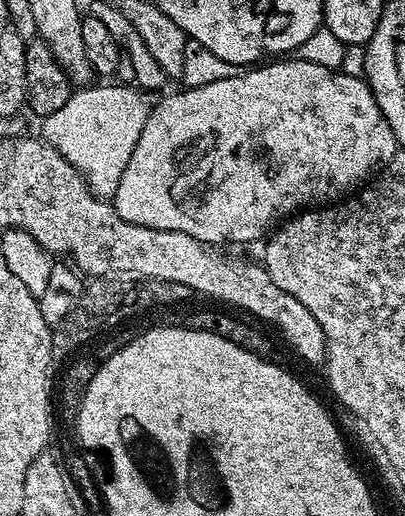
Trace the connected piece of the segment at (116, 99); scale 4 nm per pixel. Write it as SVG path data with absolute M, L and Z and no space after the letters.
M94 86L71 90L68 102L41 120L40 135L80 172L97 198L109 200L120 185L120 177L124 177L124 169L128 169L132 149L144 133L152 107L133 86Z

